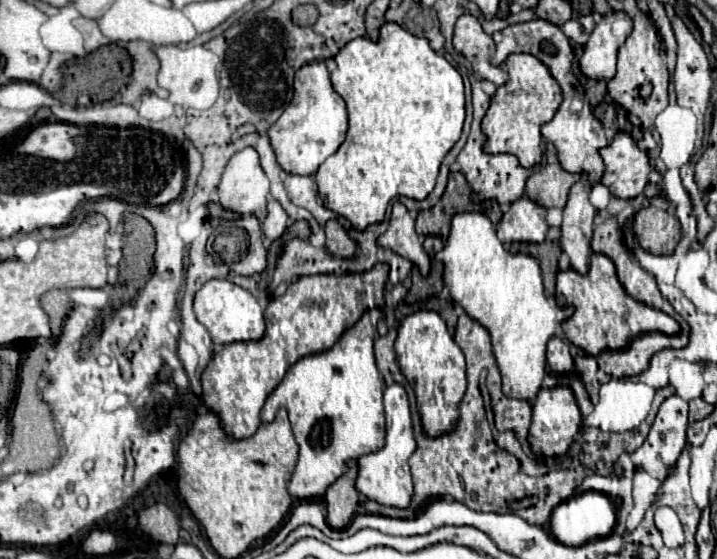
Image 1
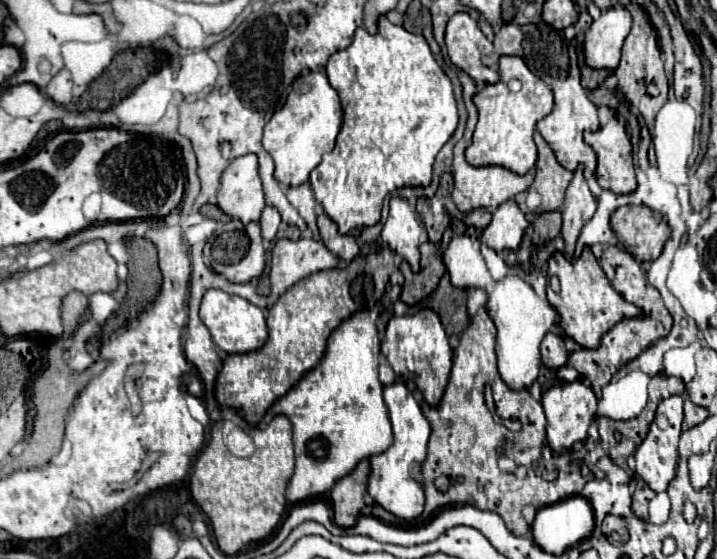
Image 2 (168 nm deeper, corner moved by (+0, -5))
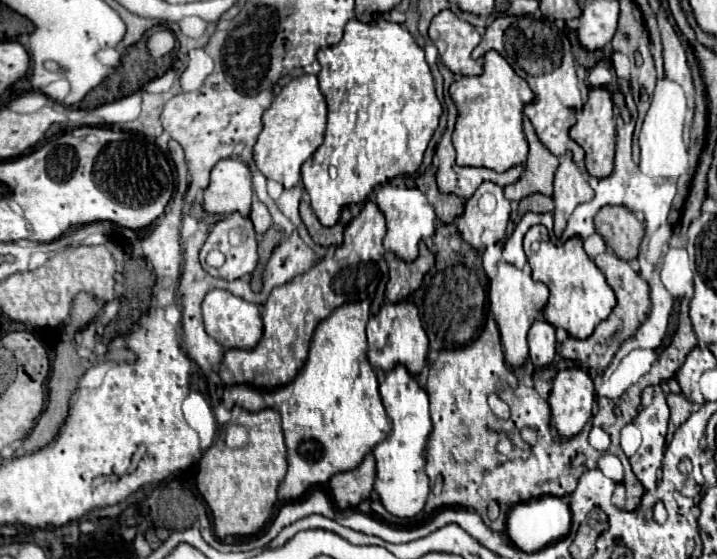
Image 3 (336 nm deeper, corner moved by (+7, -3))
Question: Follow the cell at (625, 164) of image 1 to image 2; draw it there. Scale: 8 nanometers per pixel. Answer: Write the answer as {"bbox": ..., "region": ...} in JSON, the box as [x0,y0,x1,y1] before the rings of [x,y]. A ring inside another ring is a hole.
{"bbox":[584,118,636,194],"region":[[[610,118],[608,124],[600,126],[596,132],[584,132],[584,140],[598,156],[598,184],[616,194],[634,192],[636,170],[630,138],[626,136],[624,126],[616,118]]]}

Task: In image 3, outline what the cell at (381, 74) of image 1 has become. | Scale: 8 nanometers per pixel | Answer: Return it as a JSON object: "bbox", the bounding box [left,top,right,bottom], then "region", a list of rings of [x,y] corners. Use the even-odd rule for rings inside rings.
{"bbox":[301,18,443,226],"region":[[[377,18],[375,22],[371,24],[363,24],[359,20],[351,20],[347,22],[345,26],[345,36],[343,40],[337,44],[337,46],[331,46],[331,48],[325,48],[325,50],[319,50],[317,52],[317,60],[321,64],[321,72],[319,72],[319,86],[321,86],[321,92],[327,100],[327,106],[329,106],[329,120],[327,120],[327,132],[325,132],[325,142],[321,144],[321,148],[303,164],[301,168],[301,178],[303,178],[303,186],[311,198],[311,208],[315,210],[315,216],[319,218],[319,222],[323,226],[335,226],[341,218],[341,210],[345,206],[351,206],[351,204],[359,204],[359,202],[365,202],[369,198],[369,194],[379,186],[379,184],[385,184],[389,178],[395,178],[395,176],[401,176],[401,174],[415,174],[423,162],[423,152],[427,150],[427,144],[429,140],[433,138],[437,126],[439,126],[439,118],[443,114],[443,106],[437,98],[437,92],[435,92],[435,80],[431,76],[431,70],[429,70],[429,64],[423,56],[423,50],[417,46],[417,42],[413,40],[413,36],[407,32],[405,26],[401,24],[393,24],[393,22],[387,22],[385,18]],[[329,166],[335,166],[337,168],[337,178],[333,180],[329,176]]]}

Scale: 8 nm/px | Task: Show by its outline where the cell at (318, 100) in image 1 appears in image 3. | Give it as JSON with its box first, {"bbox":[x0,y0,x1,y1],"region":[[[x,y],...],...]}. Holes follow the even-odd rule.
{"bbox":[255,74,327,188],"region":[[[303,74],[293,78],[275,96],[273,104],[263,112],[263,130],[255,144],[255,162],[265,178],[293,188],[301,182],[301,166],[323,144],[327,124],[327,104],[319,90],[318,77]]]}

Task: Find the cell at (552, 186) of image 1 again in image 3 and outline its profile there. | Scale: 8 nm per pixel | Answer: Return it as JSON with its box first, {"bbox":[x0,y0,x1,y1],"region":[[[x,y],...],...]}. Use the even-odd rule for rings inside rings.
{"bbox":[505,118,559,202],"region":[[[527,118],[523,120],[523,128],[525,128],[527,142],[529,142],[529,156],[527,156],[527,166],[525,166],[523,178],[519,178],[519,182],[505,188],[505,198],[511,202],[521,202],[523,198],[527,198],[531,194],[553,196],[553,176],[555,176],[555,170],[559,168],[559,158],[555,158],[539,142],[539,138]]]}

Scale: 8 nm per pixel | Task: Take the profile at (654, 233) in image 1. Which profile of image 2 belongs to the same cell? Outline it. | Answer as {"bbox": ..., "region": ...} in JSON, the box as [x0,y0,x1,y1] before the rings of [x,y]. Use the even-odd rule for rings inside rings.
{"bbox":[610,206,670,262],"region":[[[620,206],[610,218],[610,228],[638,262],[656,260],[670,236],[668,224],[656,220],[654,212],[646,206]]]}

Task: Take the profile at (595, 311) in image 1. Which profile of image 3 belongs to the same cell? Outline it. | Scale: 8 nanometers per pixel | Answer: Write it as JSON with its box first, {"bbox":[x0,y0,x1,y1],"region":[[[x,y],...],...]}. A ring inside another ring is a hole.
{"bbox":[527,238,617,338],"region":[[[545,238],[541,240],[539,252],[527,250],[527,258],[533,270],[533,280],[543,282],[551,290],[549,304],[543,310],[545,320],[555,328],[567,330],[567,334],[573,338],[589,338],[595,326],[609,316],[617,300],[601,270],[583,250],[581,238],[571,238],[563,246],[555,246],[549,238]]]}

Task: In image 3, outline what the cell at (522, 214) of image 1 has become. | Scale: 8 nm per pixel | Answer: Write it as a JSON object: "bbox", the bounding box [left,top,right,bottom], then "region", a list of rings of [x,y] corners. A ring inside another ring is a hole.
{"bbox":[457,182,511,250],"region":[[[485,182],[465,202],[465,214],[457,220],[457,228],[467,244],[485,250],[487,238],[493,238],[493,242],[505,240],[510,214],[511,203],[503,196],[503,188]]]}

